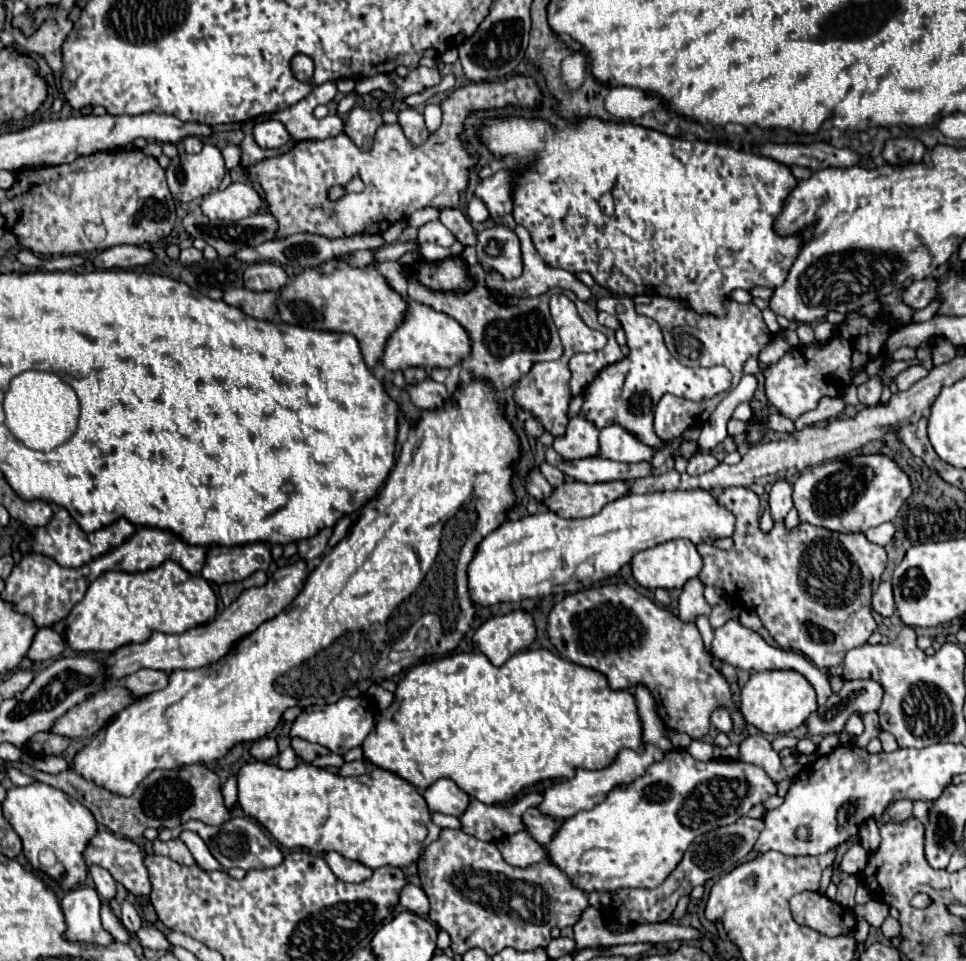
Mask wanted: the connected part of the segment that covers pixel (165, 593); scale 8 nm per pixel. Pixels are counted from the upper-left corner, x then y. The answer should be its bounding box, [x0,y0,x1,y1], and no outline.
[64,561,216,653]

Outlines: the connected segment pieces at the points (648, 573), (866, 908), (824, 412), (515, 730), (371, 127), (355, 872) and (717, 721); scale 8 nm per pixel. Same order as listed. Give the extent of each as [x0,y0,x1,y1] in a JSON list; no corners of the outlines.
[[632,539,702,589],[854,903,888,927],[794,399,846,431],[362,649,642,803],[344,107,382,149],[324,851,372,883],[712,709,732,733]]

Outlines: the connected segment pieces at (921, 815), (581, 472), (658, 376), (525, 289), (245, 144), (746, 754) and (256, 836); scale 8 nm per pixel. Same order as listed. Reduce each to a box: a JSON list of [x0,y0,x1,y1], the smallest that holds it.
[[913,800,930,826],[546,449,650,483],[580,295,732,447],[485,227,590,301],[242,135,280,167],[740,737,786,783],[158,817,282,871]]

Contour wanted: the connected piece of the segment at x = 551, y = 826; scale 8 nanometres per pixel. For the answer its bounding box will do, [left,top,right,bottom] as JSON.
[524,807,564,845]

